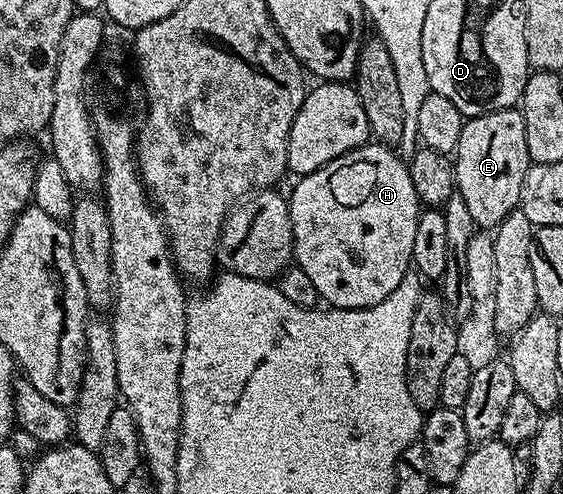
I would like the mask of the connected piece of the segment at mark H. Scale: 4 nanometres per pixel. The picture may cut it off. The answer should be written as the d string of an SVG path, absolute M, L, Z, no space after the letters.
M366 143L355 151L343 155L331 163L327 163L319 171L304 174L298 180L301 182L294 187L293 194L288 194L289 218L293 224L293 256L295 265L307 273L307 277L315 285L318 298L326 306L334 309L366 309L367 307L375 307L375 303L383 303L383 299L387 299L387 295L391 295L391 291L395 291L395 287L399 287L403 275L410 272L413 263L413 248L415 247L415 227L418 219L421 218L423 206L417 199L415 183L411 183L408 164L404 160L400 161L400 159L402 160L388 145Z

